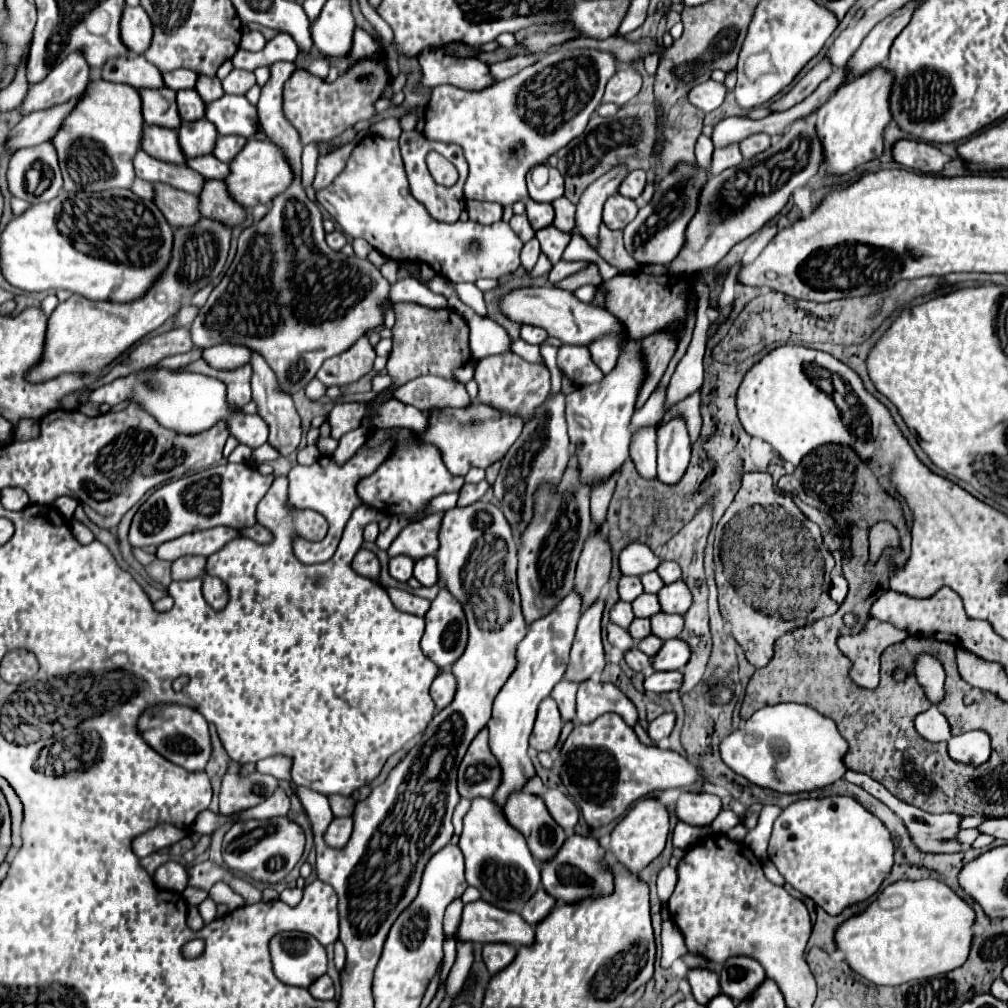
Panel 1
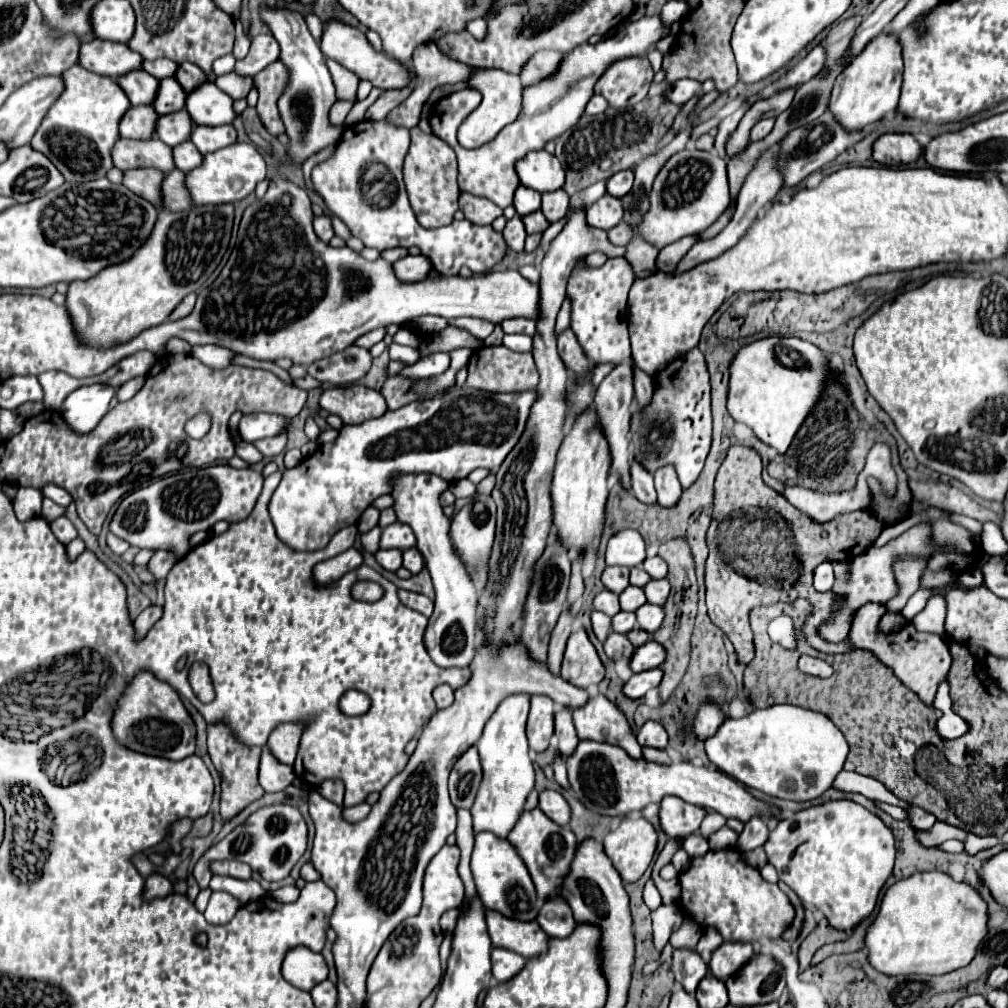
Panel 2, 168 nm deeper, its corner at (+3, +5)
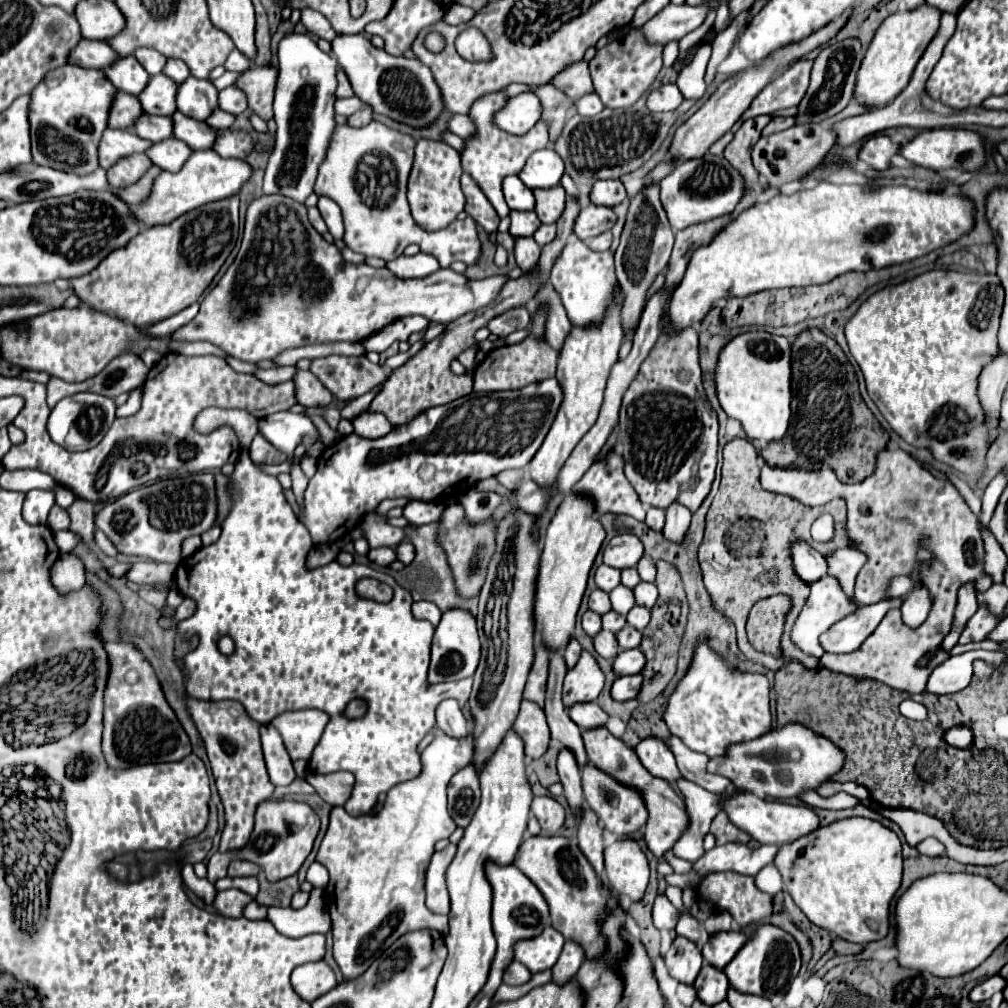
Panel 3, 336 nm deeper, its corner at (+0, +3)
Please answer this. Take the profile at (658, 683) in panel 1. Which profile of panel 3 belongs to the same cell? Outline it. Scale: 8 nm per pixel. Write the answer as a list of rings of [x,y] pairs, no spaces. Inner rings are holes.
[[[633,674],[633,676],[621,676],[615,680],[613,688],[611,688],[611,696],[619,702],[627,702],[637,698],[637,694],[641,692],[643,686],[643,676],[641,674]]]

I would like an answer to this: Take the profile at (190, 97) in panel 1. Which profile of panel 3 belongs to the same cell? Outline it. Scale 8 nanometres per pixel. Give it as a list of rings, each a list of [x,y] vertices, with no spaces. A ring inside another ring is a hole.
[[[165,74],[153,76],[149,80],[149,86],[145,92],[141,92],[139,102],[145,110],[145,114],[155,114],[155,116],[173,116],[177,110],[175,100],[177,100],[177,84],[169,80]]]

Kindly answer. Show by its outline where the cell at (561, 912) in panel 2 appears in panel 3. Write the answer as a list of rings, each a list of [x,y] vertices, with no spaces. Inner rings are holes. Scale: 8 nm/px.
[[[567,940],[557,964],[551,968],[553,980],[557,984],[565,984],[567,980],[571,980],[577,974],[577,968],[581,966],[581,956],[583,956],[581,944],[575,940]]]

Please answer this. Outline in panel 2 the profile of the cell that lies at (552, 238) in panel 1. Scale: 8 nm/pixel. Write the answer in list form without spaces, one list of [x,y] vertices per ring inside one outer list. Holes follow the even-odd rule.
[[[538,210],[538,212],[534,212],[534,214],[528,214],[528,216],[522,216],[522,222],[524,222],[524,226],[526,226],[526,232],[528,234],[534,234],[534,232],[544,232],[550,224],[548,224],[548,220],[544,218],[544,214]]]

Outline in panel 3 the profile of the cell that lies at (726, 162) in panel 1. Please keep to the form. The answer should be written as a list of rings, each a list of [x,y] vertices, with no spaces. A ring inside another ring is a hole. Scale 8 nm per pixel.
[[[797,60],[793,62],[781,78],[775,78],[771,84],[767,84],[761,94],[751,102],[751,106],[741,114],[741,120],[753,118],[757,114],[773,114],[781,108],[791,108],[801,102],[801,98],[807,92],[809,86],[809,74],[811,74],[811,60]]]

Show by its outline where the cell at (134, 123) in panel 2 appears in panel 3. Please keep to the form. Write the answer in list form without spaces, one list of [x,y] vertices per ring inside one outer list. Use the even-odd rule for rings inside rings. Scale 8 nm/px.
[[[117,92],[117,100],[109,114],[109,128],[129,130],[135,126],[139,116],[143,114],[141,104],[133,96],[125,96],[125,92]]]

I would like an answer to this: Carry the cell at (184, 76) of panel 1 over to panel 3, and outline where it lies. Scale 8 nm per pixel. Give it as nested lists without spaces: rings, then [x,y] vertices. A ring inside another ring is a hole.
[[[141,48],[135,52],[135,58],[139,60],[139,64],[149,72],[149,76],[155,76],[155,74],[161,74],[165,64],[167,64],[167,58],[163,54],[157,54],[155,50],[149,50],[149,48]]]

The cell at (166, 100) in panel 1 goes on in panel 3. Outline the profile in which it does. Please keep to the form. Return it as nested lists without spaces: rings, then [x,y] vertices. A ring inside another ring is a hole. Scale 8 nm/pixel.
[[[135,56],[119,58],[115,64],[105,68],[105,74],[117,90],[131,96],[139,96],[149,84],[149,74],[145,68],[141,68],[141,64],[137,64]]]

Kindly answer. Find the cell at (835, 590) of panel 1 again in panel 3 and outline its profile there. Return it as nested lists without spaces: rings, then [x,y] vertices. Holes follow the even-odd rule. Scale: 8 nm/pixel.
[[[793,544],[793,562],[799,576],[807,582],[821,580],[827,574],[825,556],[813,548],[807,548],[807,544]]]

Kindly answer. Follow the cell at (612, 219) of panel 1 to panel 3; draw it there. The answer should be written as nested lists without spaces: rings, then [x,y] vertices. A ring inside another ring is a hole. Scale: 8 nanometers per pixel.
[[[589,204],[577,216],[575,234],[581,240],[587,240],[587,238],[593,238],[593,236],[603,234],[605,230],[611,230],[615,226],[615,222],[617,222],[617,214],[613,212],[613,208]]]

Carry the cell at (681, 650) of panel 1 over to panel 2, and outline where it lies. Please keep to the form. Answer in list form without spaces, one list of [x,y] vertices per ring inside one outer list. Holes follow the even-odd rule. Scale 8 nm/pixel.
[[[650,640],[650,642],[646,642],[634,650],[634,654],[630,658],[630,670],[632,672],[644,672],[644,670],[658,668],[664,662],[664,658],[666,658],[664,648],[658,642]]]

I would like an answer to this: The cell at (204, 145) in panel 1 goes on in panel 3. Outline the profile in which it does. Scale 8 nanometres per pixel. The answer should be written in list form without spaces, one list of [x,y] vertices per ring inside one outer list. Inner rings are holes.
[[[143,114],[135,128],[137,136],[145,138],[145,140],[151,140],[151,142],[161,142],[161,140],[167,140],[173,136],[173,120],[171,118],[165,118],[165,116],[149,116],[149,114]]]

